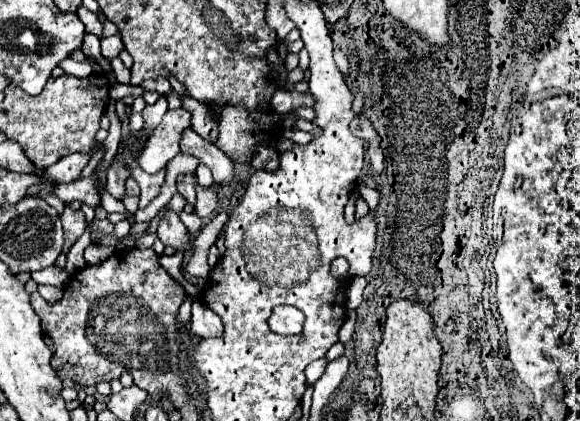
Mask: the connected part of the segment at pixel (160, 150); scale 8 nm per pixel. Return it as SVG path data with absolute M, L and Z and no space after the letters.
M183 107L175 111L169 109L139 153L139 167L151 175L163 169L179 153L179 137L187 127L191 127L191 113Z

